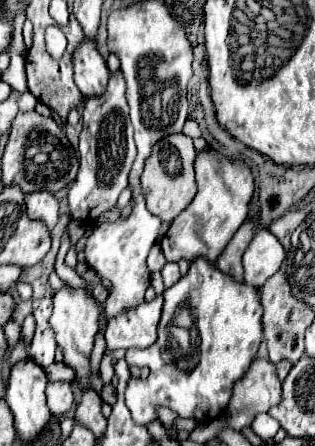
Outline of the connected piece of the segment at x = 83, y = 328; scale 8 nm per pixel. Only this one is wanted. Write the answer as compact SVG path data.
M64 287L58 293L54 293L54 311L50 317L50 325L56 333L56 343L64 351L64 363L76 369L78 377L82 379L82 387L92 385L98 393L102 391L100 377L90 377L90 353L94 347L94 337L100 329L100 307L92 299L92 295L86 289L74 289L74 287Z

